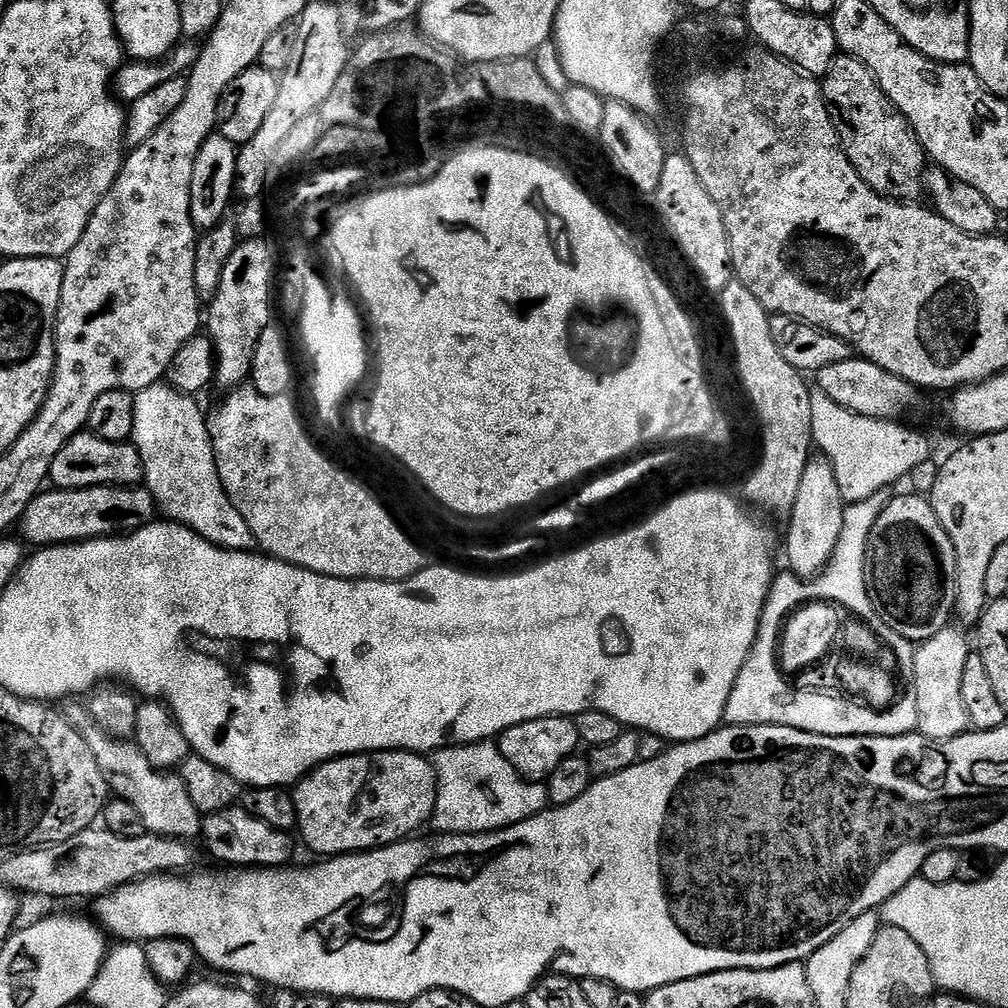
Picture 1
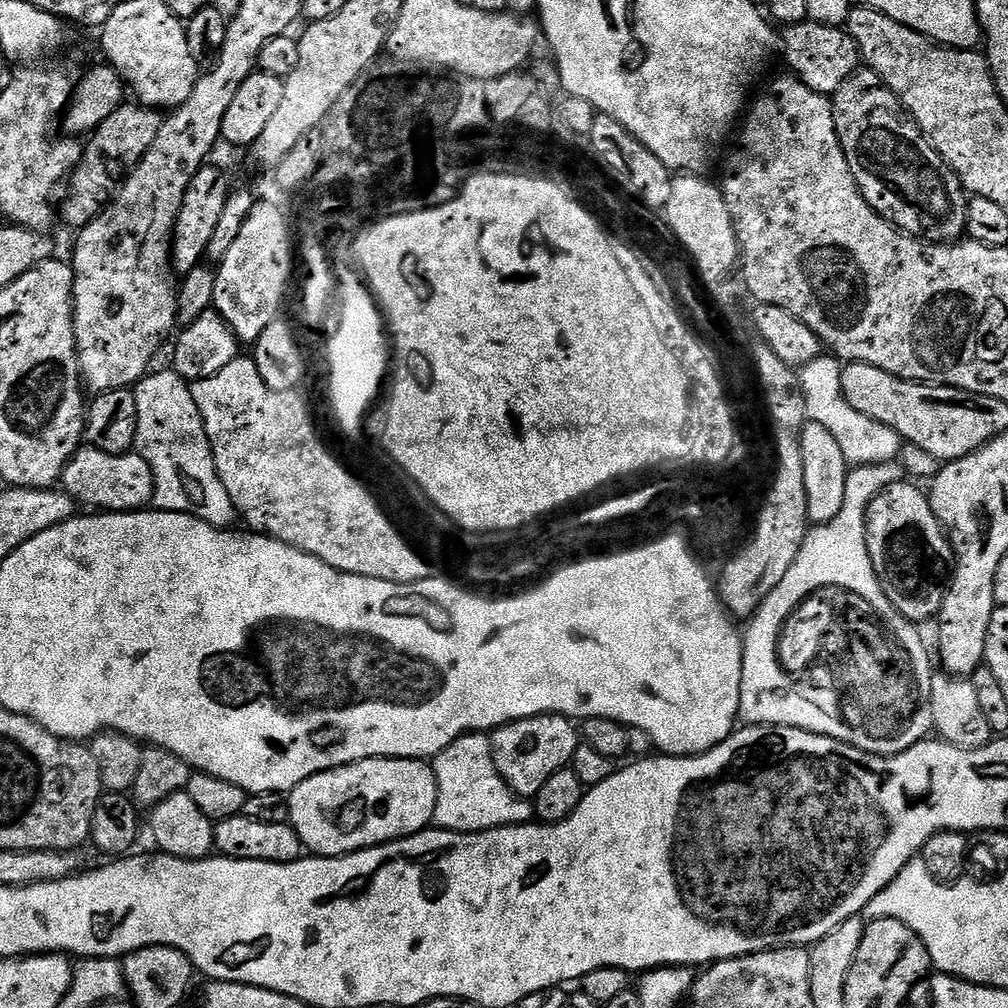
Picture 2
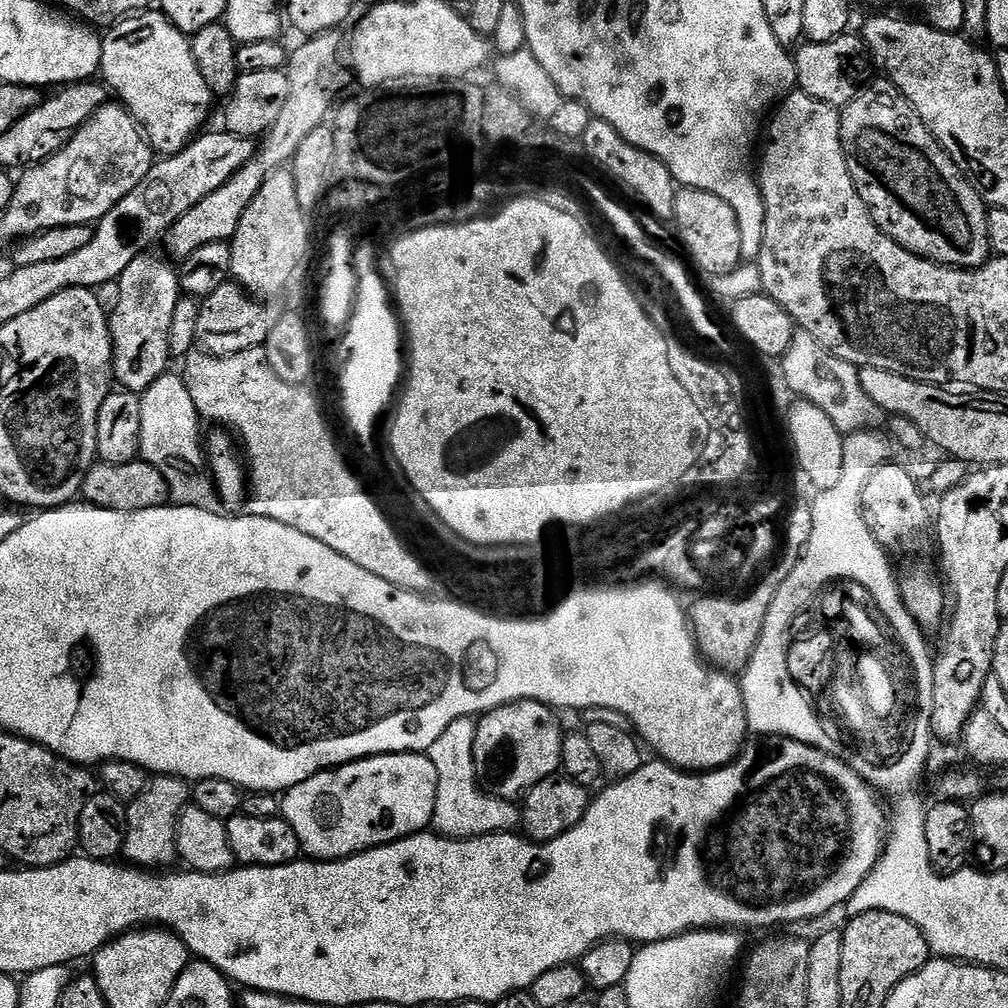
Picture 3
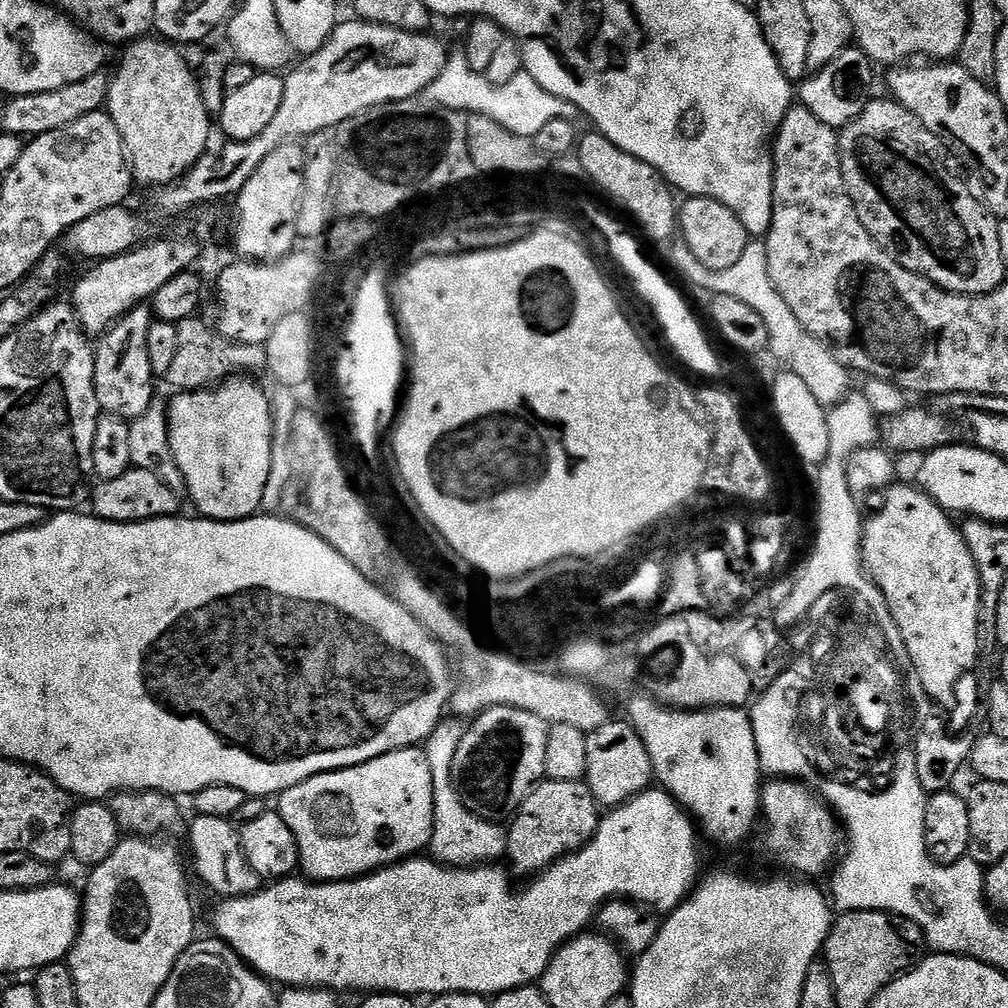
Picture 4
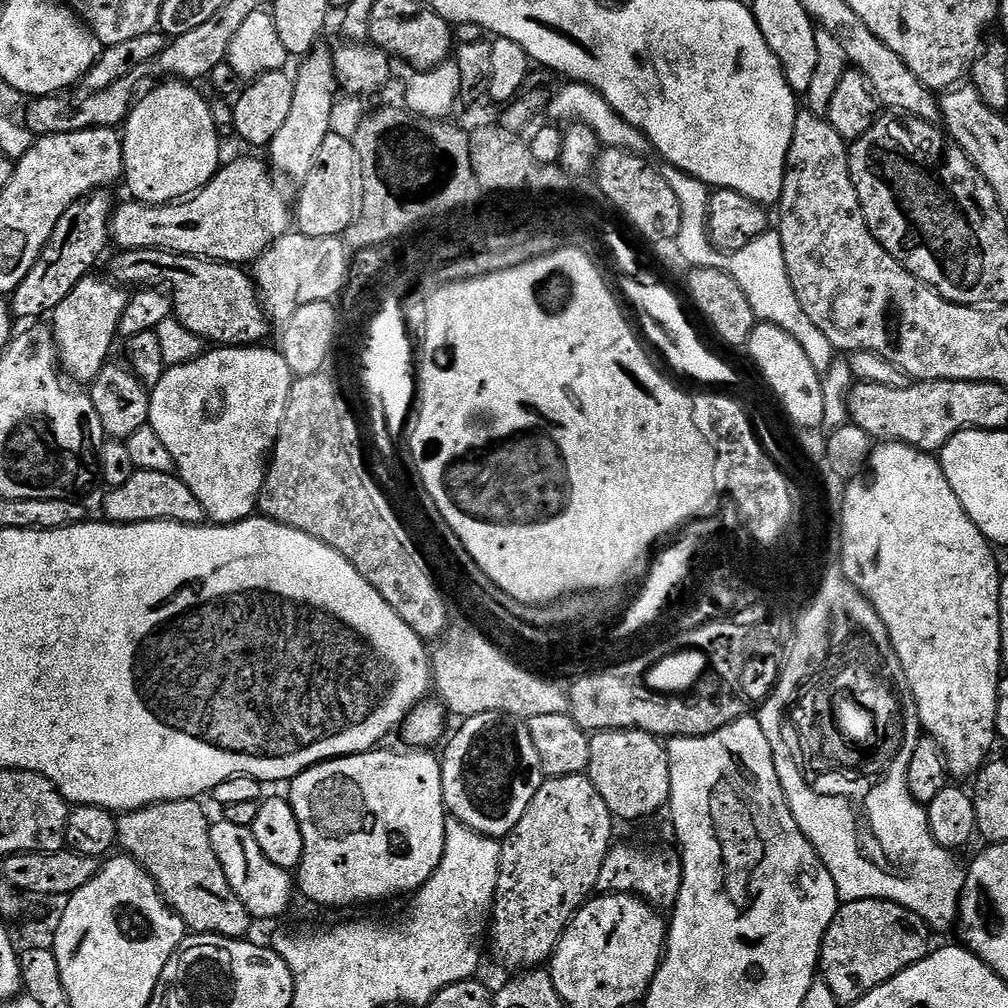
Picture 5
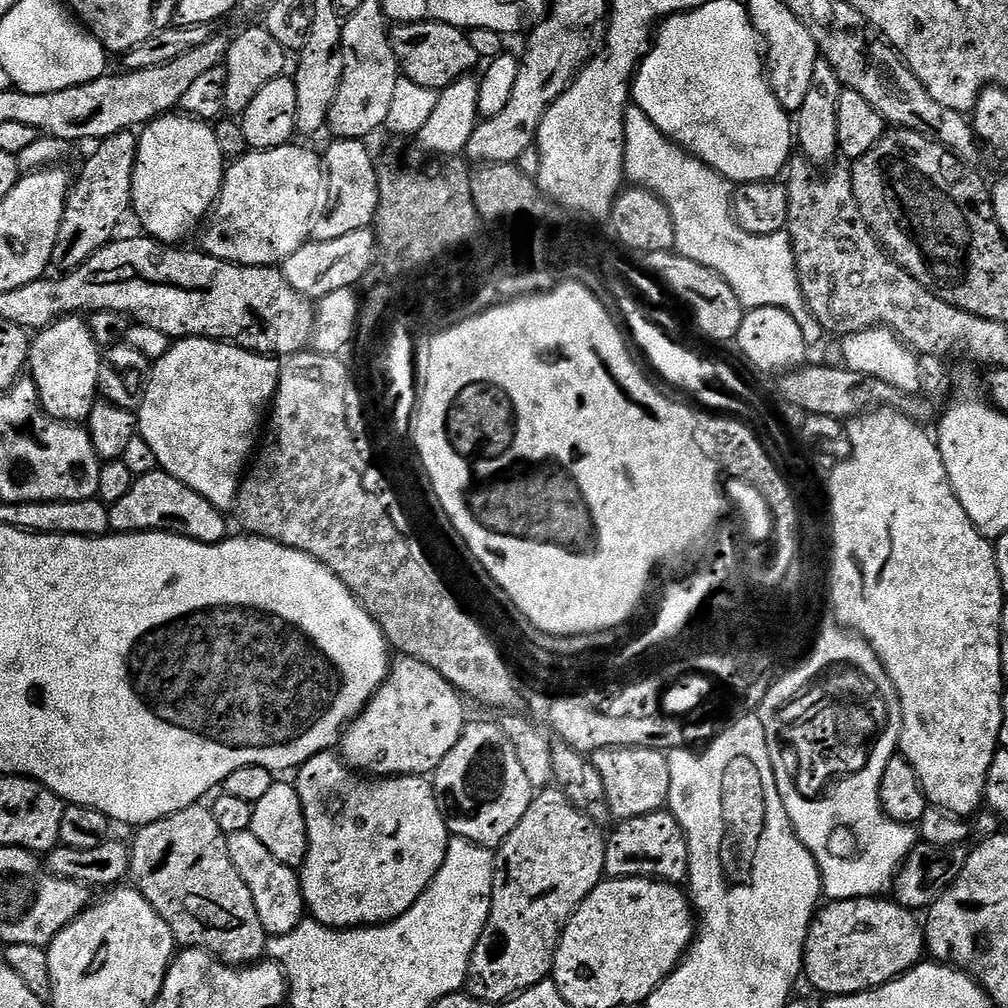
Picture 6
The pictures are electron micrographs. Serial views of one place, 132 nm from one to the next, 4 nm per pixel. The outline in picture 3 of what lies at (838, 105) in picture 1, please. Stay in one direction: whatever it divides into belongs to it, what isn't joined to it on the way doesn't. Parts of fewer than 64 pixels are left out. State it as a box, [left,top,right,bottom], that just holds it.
[840,80,993,268]

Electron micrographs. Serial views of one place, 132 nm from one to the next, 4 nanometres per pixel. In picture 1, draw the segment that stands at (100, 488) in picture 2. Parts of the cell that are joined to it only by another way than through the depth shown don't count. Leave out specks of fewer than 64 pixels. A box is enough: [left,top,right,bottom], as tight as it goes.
[50,432,144,489]

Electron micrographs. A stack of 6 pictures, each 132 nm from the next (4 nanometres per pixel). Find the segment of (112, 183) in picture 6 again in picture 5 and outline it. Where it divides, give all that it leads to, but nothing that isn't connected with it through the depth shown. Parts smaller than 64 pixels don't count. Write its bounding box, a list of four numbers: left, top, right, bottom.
[10,190,112,322]

